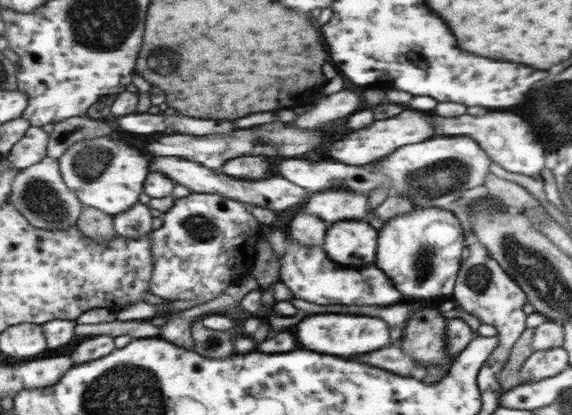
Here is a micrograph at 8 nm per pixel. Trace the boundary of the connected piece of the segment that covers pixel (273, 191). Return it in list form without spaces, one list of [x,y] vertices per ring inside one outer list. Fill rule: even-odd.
[[[156,157],[152,163],[152,171],[165,173],[170,179],[173,179],[177,184],[184,185],[191,192],[216,193],[228,199],[238,199],[248,203],[251,207],[258,206],[276,212],[286,211],[296,204],[306,204],[304,201],[308,201],[312,195],[312,192],[280,175],[272,175],[266,179],[243,180],[233,178],[224,172],[217,172],[202,163],[196,163],[195,160],[186,161],[180,157]]]

